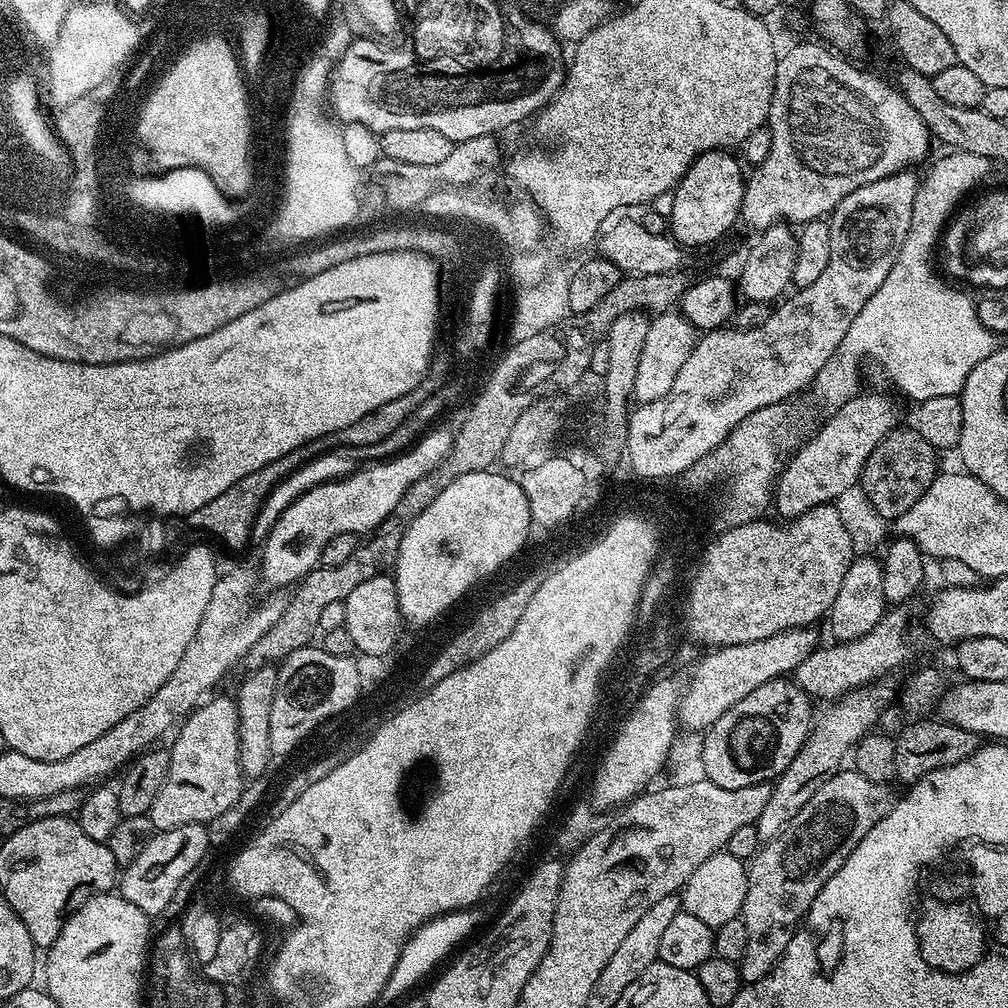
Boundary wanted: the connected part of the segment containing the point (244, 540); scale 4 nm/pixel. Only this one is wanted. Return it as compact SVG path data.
M310 442L298 450L290 450L290 454L282 454L282 458L262 466L262 470L258 470L254 474L246 474L246 478L234 482L234 486L230 486L230 490L226 490L226 494L218 494L218 498L214 498L214 502L206 502L206 506L189 512L186 517L187 523L190 522L194 527L201 528L202 531L209 532L212 536L217 536L228 548L246 547L252 540L254 518L264 504L264 499L271 494L272 488L278 482L286 479L295 468L301 468L308 460L321 456L323 452L324 444Z

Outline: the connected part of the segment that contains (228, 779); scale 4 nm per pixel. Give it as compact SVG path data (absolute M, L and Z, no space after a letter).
M231 695L216 696L205 699L188 716L188 719L179 725L175 733L176 741L168 752L170 770L166 774L166 782L162 782L162 790L158 790L158 798L154 798L154 806L150 806L148 817L152 819L152 827L156 832L174 830L178 826L187 824L208 823L234 806L240 792L246 785L244 771L240 769L238 758L238 710L235 699Z

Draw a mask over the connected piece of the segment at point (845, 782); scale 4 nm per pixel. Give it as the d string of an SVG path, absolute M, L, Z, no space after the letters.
M840 770L799 810L782 831L759 849L747 865L746 902L740 916L746 922L746 954L740 959L744 984L766 978L784 957L790 938L807 916L814 898L846 862L846 858L892 809L894 795L887 783L879 784L855 770Z

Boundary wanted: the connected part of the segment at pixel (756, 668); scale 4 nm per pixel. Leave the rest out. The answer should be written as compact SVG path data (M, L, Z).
M815 627L806 628L788 628L784 632L774 634L765 640L758 642L746 642L745 644L726 644L717 647L709 656L704 656L696 664L696 669L692 672L692 677L688 680L688 688L683 689L680 697L680 706L678 709L678 720L681 725L688 728L700 728L706 730L734 702L742 702L750 690L758 690L771 680L778 680L795 673L796 667L811 652L816 651L818 641L816 641Z

